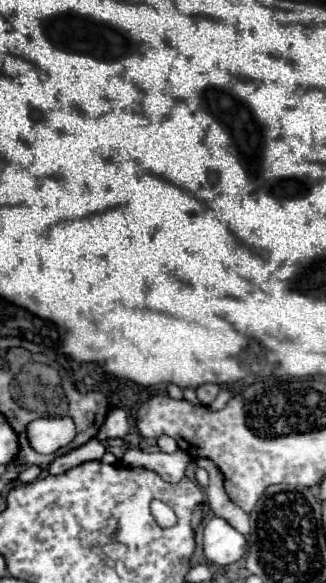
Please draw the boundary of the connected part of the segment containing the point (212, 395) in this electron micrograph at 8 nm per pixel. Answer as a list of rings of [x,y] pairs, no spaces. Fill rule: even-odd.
[[[212,383],[212,385],[202,385],[202,387],[198,387],[198,389],[196,389],[196,395],[198,395],[198,399],[200,399],[204,405],[208,405],[208,403],[212,403],[212,401],[216,399],[218,391],[220,391],[220,385]]]

